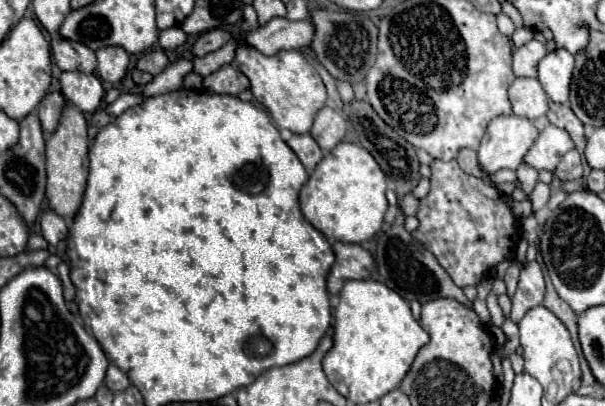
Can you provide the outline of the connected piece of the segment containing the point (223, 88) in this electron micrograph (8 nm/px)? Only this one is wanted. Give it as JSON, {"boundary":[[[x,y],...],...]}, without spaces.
{"boundary":[[[223,65],[221,69],[217,69],[215,73],[211,73],[203,79],[203,89],[207,93],[237,95],[237,93],[249,89],[249,79],[241,71],[233,69],[231,65]]]}

